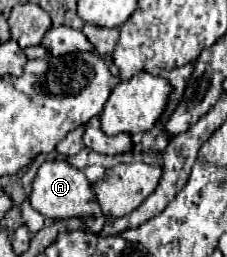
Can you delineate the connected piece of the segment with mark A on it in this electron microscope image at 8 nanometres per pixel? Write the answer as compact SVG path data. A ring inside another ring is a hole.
M45 161L35 179L33 179L33 191L29 195L29 201L35 211L49 219L69 219L69 217L101 217L101 209L97 205L97 197L93 193L91 183L83 175L83 171L75 169L67 161Z

